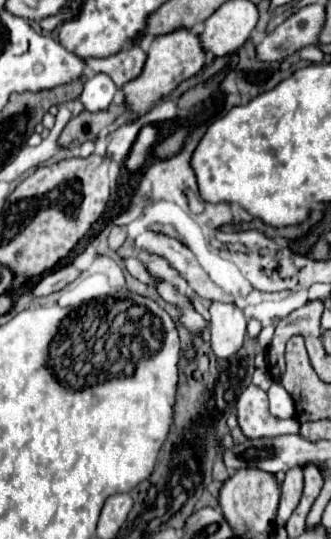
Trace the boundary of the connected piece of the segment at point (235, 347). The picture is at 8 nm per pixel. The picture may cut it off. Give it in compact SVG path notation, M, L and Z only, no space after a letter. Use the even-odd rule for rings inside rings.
M213 301L209 305L209 333L213 353L217 357L231 357L241 349L247 335L243 311L233 303Z

